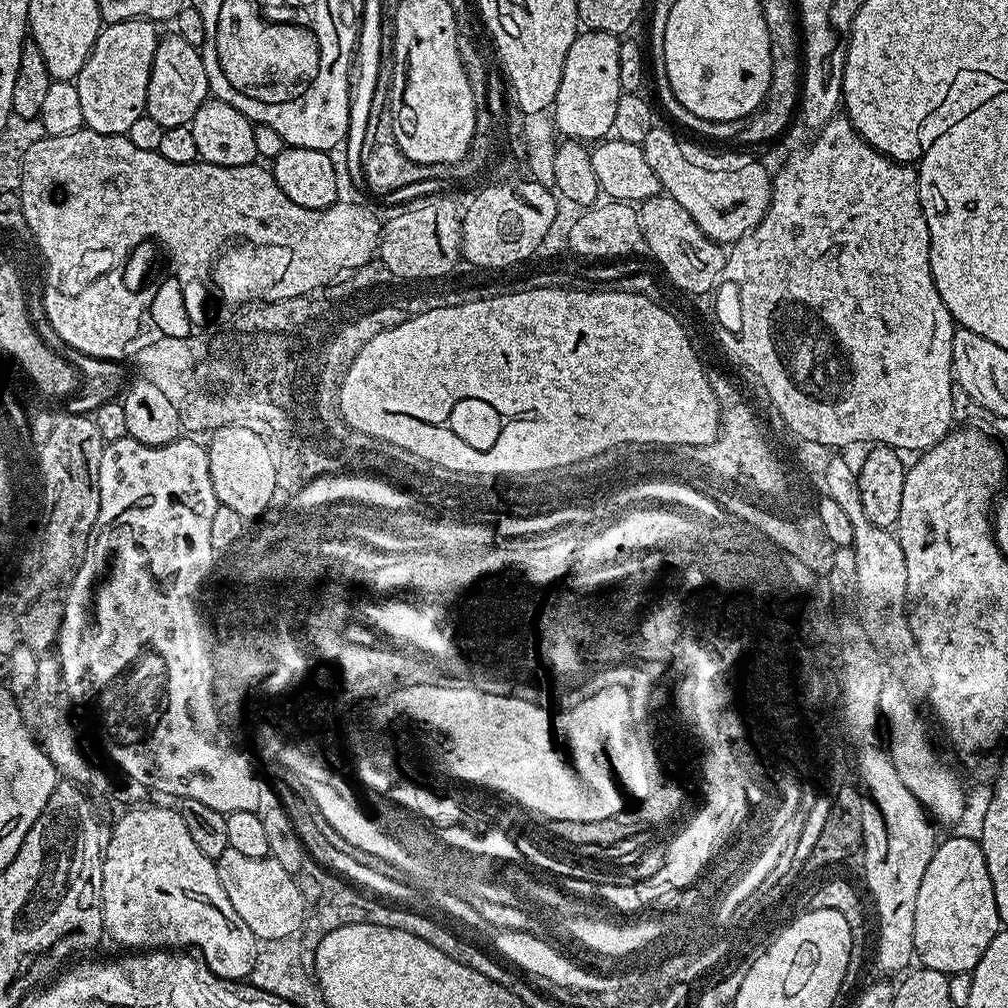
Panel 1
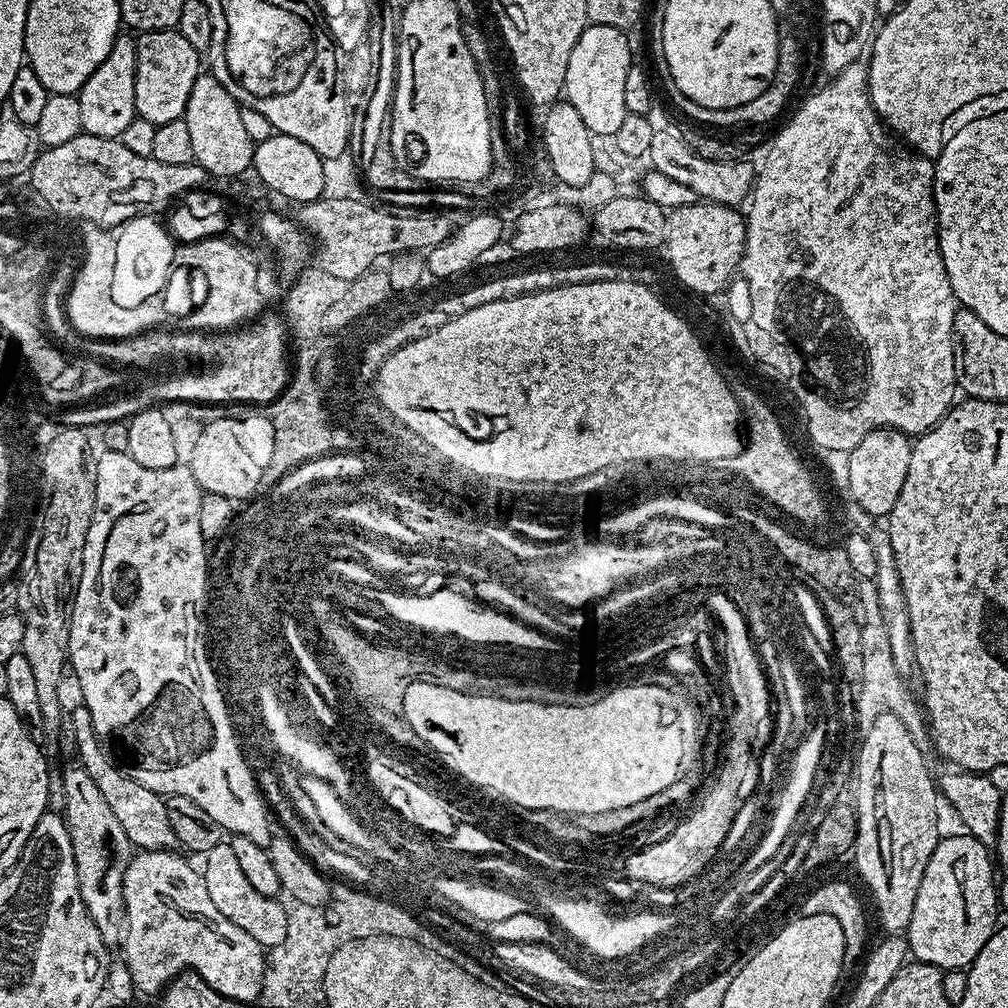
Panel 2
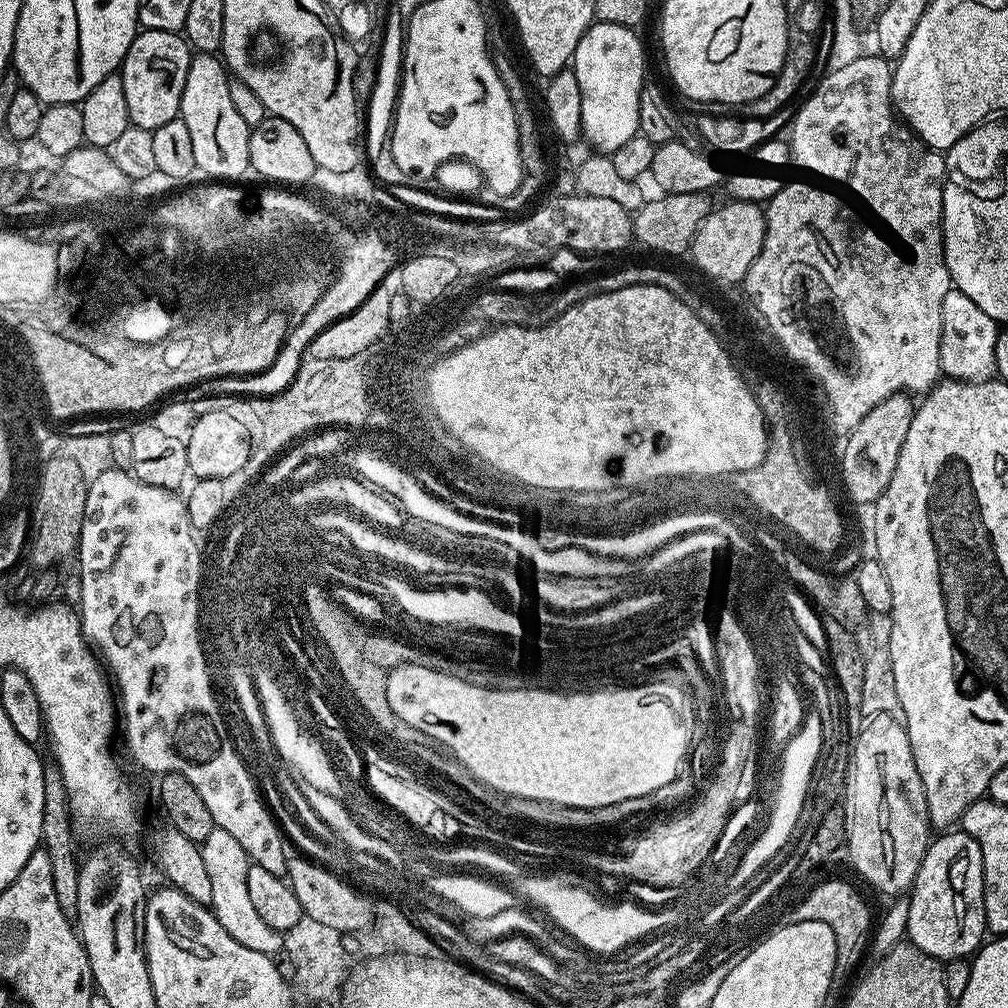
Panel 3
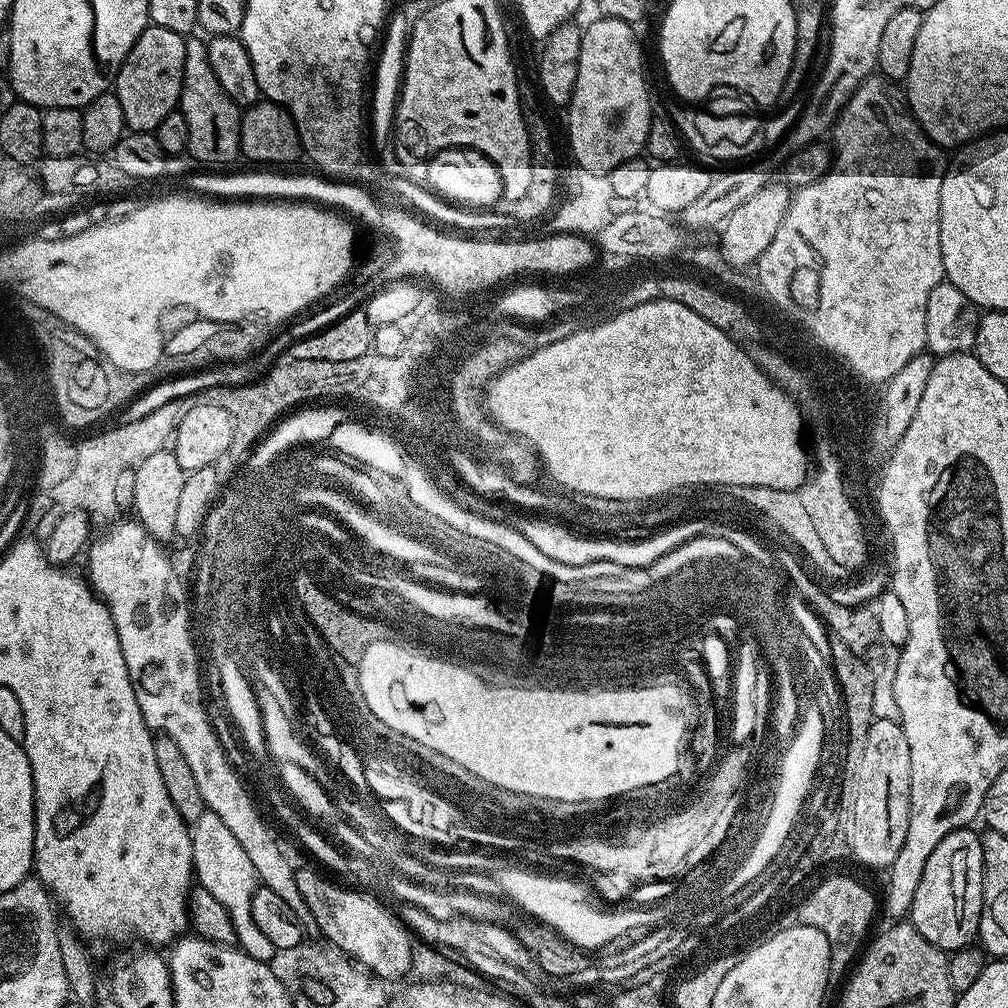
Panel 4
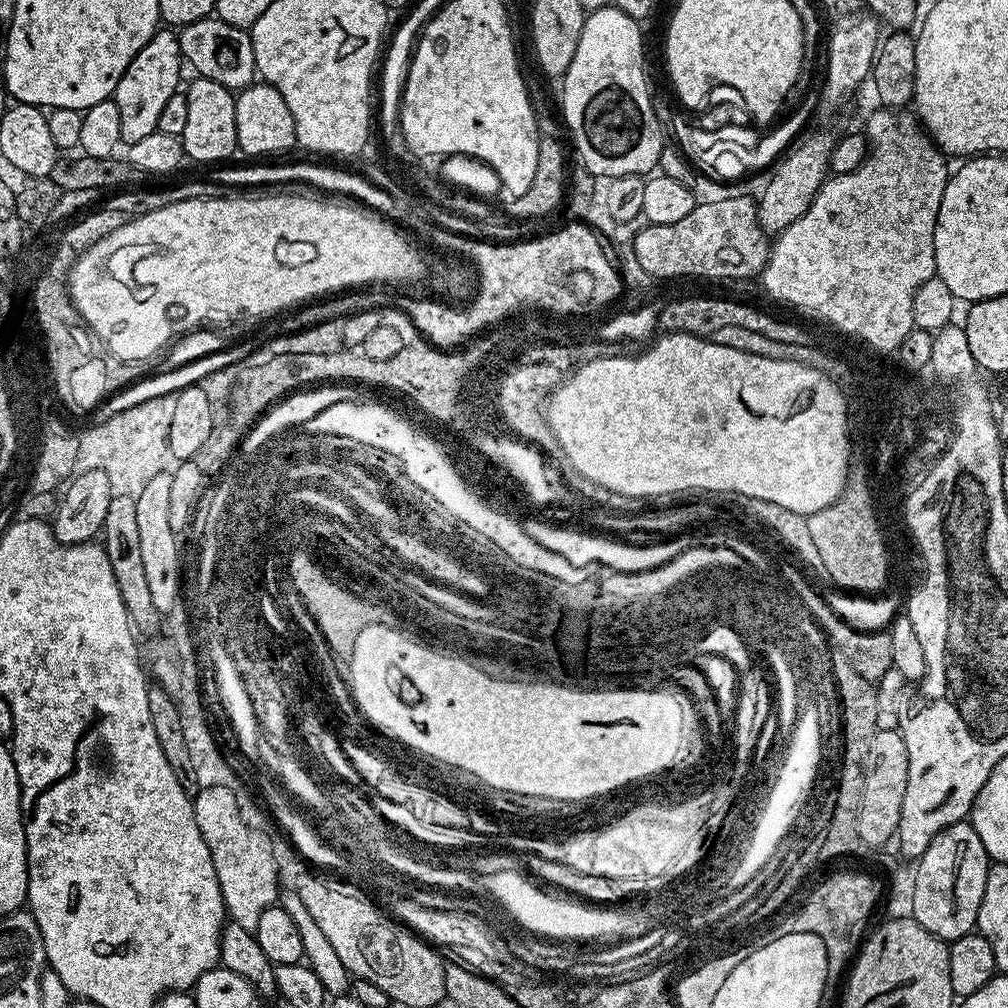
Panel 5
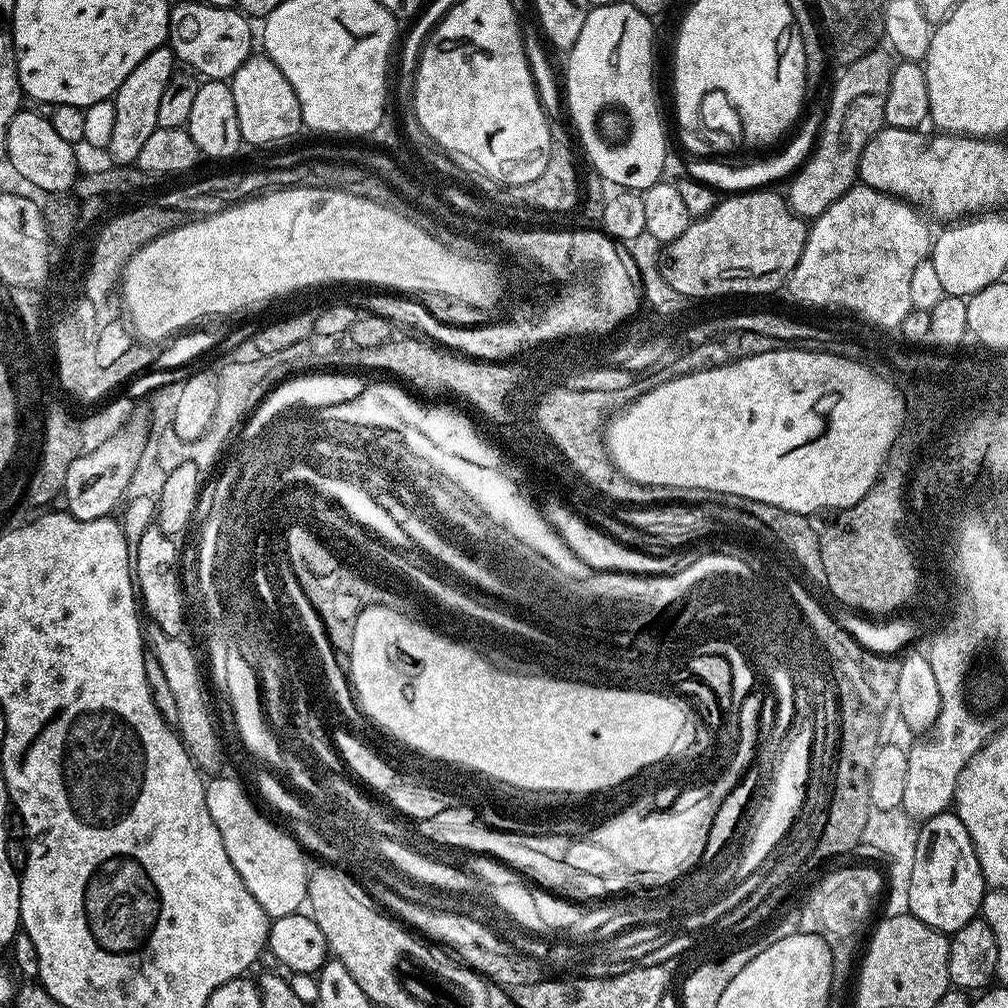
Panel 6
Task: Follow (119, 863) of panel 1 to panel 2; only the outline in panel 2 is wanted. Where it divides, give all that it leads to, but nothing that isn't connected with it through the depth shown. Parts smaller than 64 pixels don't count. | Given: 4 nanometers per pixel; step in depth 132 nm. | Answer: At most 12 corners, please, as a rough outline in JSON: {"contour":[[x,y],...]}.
{"contour":[[176,850],[124,875],[122,963],[259,1001],[266,950]]}

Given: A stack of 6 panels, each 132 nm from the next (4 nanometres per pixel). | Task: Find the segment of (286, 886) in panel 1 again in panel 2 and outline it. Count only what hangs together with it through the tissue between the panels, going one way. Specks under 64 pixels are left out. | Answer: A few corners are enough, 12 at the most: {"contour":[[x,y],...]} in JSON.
{"contour":[[231,843],[203,853],[206,891],[265,950],[287,936],[287,907],[258,894]]}

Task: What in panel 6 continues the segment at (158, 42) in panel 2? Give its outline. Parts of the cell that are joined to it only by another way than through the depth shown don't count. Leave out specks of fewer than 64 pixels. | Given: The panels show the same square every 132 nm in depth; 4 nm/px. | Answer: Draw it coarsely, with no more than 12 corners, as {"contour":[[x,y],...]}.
{"contour":[[155,48],[115,94],[111,163],[135,165],[177,71]]}

